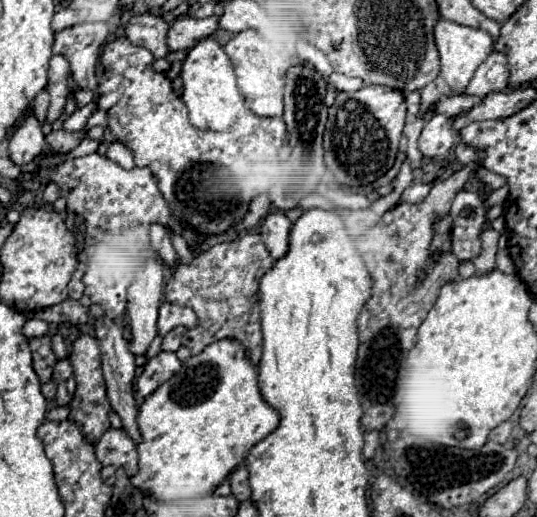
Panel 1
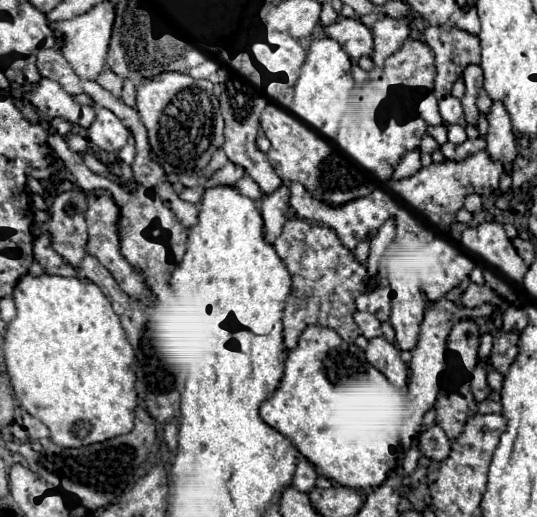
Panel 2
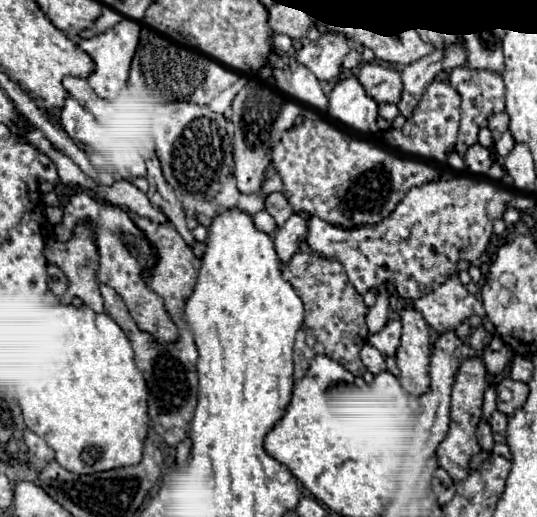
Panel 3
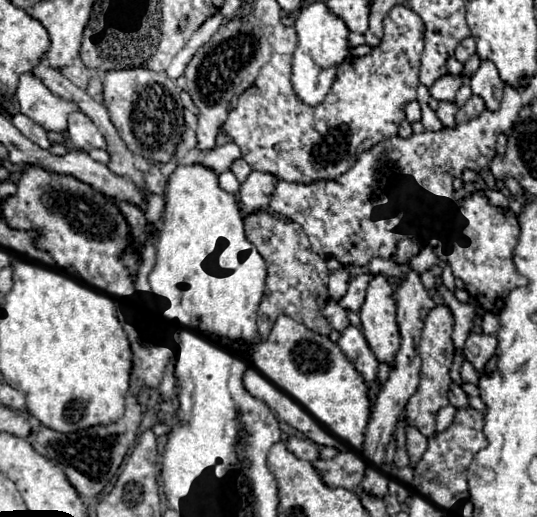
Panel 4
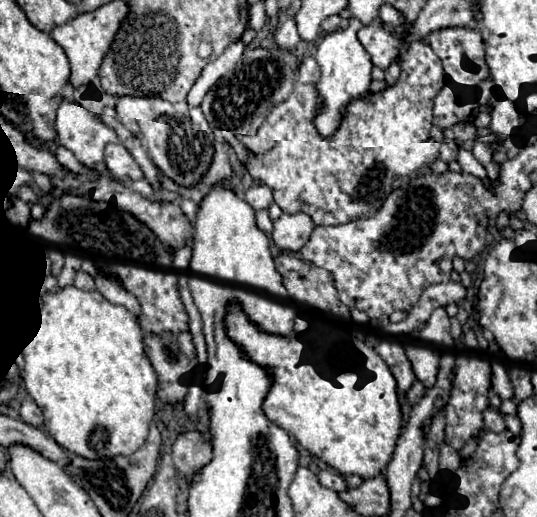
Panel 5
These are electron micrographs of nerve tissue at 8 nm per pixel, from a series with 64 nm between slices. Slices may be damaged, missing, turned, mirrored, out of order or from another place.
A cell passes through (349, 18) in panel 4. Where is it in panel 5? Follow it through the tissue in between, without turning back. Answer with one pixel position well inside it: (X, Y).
(385, 39)

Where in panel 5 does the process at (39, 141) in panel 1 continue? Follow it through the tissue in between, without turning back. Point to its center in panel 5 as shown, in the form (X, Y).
(505, 118)

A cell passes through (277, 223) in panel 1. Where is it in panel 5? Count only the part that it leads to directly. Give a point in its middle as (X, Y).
(292, 233)

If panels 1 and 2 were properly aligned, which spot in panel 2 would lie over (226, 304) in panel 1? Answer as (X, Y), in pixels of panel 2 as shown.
(319, 294)

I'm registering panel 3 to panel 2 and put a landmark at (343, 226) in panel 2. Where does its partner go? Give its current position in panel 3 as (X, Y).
(353, 261)

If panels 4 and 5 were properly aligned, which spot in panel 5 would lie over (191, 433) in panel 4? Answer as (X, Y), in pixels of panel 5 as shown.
(213, 462)

